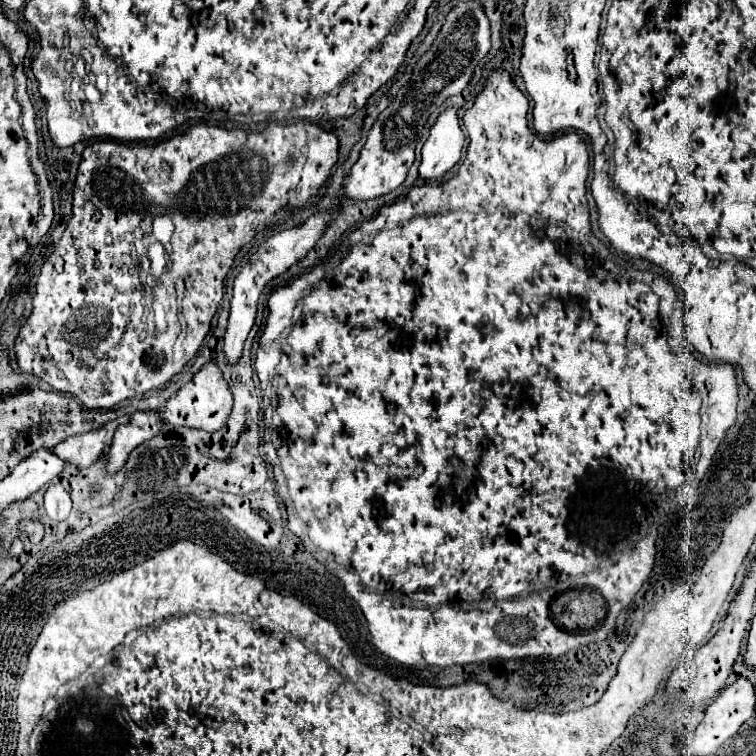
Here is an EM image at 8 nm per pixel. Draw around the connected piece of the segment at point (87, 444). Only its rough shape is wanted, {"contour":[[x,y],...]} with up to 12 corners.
{"contour":[[115,418],[99,430],[69,436],[53,448],[79,470],[99,460],[111,446],[117,426]]}

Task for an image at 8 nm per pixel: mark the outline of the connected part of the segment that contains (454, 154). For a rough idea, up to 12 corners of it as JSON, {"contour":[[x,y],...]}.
{"contour":[[457,108],[439,114],[423,144],[419,176],[437,180],[465,146]]}

